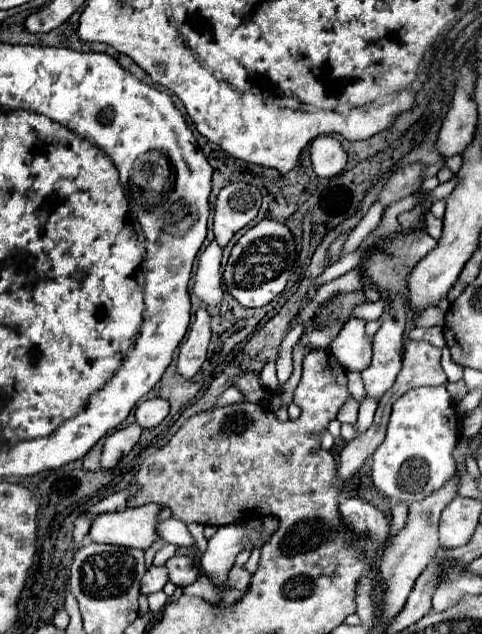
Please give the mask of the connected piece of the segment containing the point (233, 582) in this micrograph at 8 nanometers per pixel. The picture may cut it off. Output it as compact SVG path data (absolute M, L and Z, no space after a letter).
M233 566L231 572L229 572L229 578L227 578L229 586L231 588L237 588L237 590L245 590L251 582L251 574L245 570L245 566Z

